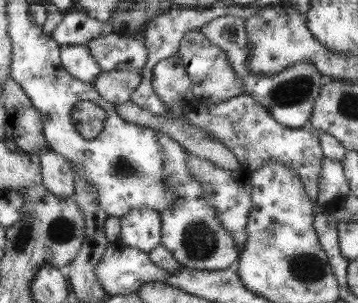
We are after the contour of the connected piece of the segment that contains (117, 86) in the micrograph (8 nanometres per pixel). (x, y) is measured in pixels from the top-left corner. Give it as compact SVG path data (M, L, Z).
M142 70L102 71L92 83L104 100L119 106L131 100L142 80L141 74Z

